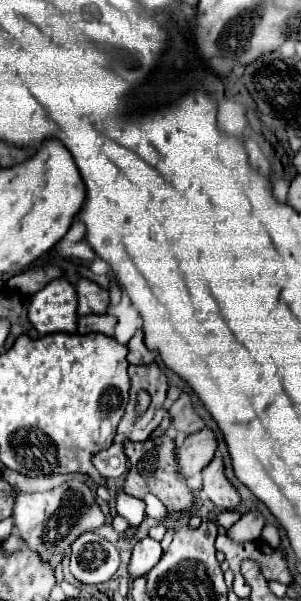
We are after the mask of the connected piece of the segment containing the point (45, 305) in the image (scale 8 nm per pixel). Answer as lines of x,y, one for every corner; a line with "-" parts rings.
62,278
48,282
30,298
28,320
40,334
76,332
76,294
74,286

